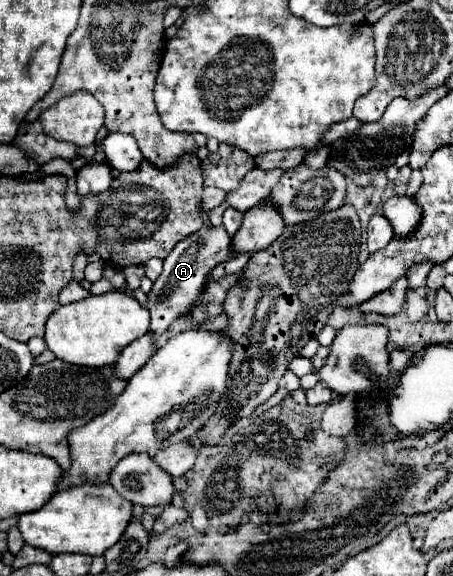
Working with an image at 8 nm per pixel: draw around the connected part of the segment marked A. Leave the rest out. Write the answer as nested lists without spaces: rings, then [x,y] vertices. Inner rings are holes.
[[[203,226],[193,236],[181,240],[173,248],[173,252],[163,260],[163,272],[153,282],[153,288],[147,294],[147,310],[151,312],[149,332],[153,336],[163,334],[171,322],[175,322],[185,310],[189,310],[199,296],[199,288],[203,286],[209,268],[229,260],[231,256],[235,256],[235,250],[231,248],[231,238],[227,236],[223,226],[213,226],[213,228]]]

